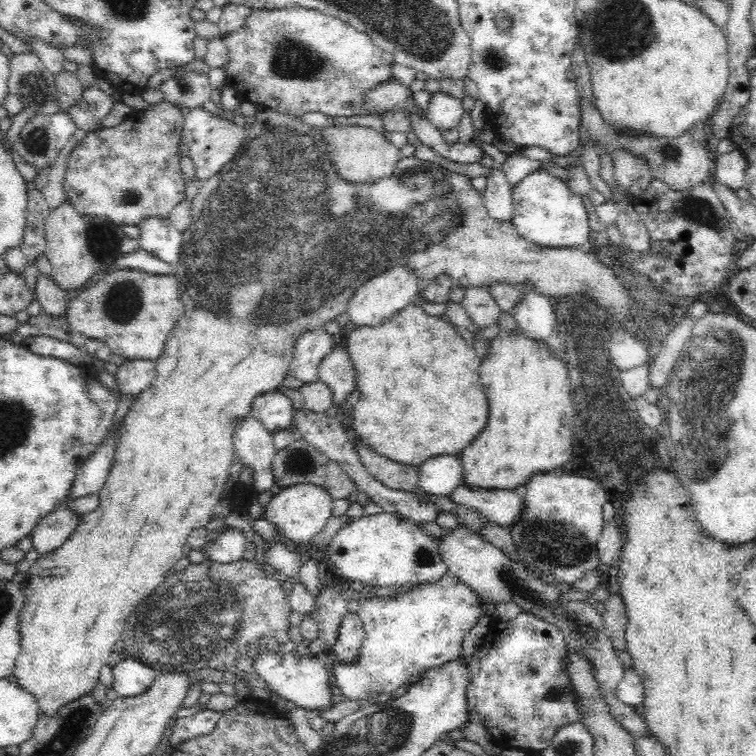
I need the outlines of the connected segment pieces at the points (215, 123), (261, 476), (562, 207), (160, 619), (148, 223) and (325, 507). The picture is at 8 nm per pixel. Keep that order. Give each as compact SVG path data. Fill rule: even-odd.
M202 107L186 111L181 132L182 144L188 146L188 155L195 165L195 174L200 182L214 176L226 163L230 162L246 143L246 129L241 119L232 115L214 115Z
M252 415L237 422L233 432L235 456L253 470L252 491L261 493L274 485L271 464L276 452L271 432Z
M540 168L515 184L512 189L512 198L513 216L511 221L522 238L543 248L562 248L562 246L574 248L574 246L588 242L590 229L588 228L588 214L582 203L583 196L574 194L570 186L567 186L558 177L552 176L546 169Z
M210 559L200 564L190 563L183 571L169 572L157 590L139 603L128 617L121 639L128 656L163 672L185 672L193 676L201 668L230 670L250 687L249 698L270 699L272 691L267 682L254 670L255 658L263 652L292 653L297 642L288 633L288 616L292 611L282 590L282 582L264 575L255 560L220 564Z
M146 217L139 226L140 247L165 264L177 265L181 253L181 232L168 218Z
M310 483L294 484L272 495L270 502L263 507L262 517L272 522L284 538L296 544L307 543L325 529L328 518L332 516L332 500L329 491L321 486Z

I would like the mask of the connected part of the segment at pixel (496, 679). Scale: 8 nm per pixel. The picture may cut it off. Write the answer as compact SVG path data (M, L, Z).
M521 610L516 618L506 622L506 628L501 627L497 631L489 649L475 653L473 657L460 656L460 661L466 663L470 673L470 684L466 688L468 710L474 709L484 719L487 732L500 749L540 752L552 743L562 726L580 721L571 680L565 669L565 660L562 660L566 655L568 649L562 631L556 625Z

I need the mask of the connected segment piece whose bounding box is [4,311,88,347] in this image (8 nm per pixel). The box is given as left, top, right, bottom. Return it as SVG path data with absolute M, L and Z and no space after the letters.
M41 311L38 316L32 316L24 324L20 324L14 332L10 332L4 337L6 339L16 334L20 337L32 337L32 336L48 336L50 338L56 338L56 340L63 340L77 347L84 347L84 342L88 338L78 332L75 332L65 317L52 317L46 312Z

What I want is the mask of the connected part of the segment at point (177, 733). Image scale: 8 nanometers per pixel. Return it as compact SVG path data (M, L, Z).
M204 709L192 716L176 717L170 725L170 729L172 729L170 745L176 748L186 740L207 736L216 729L216 724L218 724L222 714L223 712Z

